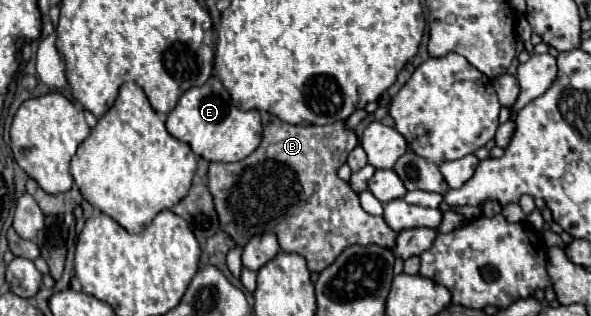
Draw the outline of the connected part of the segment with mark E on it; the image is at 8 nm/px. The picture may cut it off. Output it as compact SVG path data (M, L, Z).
M211 76L203 86L189 88L167 116L167 132L191 146L191 150L209 162L237 162L247 158L261 142L261 116L257 110L239 110L231 104L229 92L221 80Z

